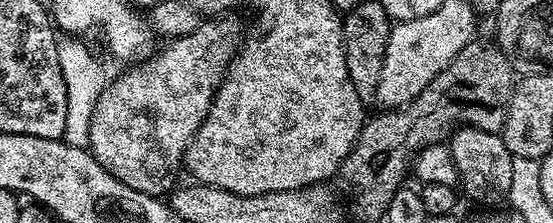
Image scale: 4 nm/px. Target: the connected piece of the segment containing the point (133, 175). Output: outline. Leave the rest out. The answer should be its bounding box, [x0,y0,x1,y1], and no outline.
[88,16,242,196]

